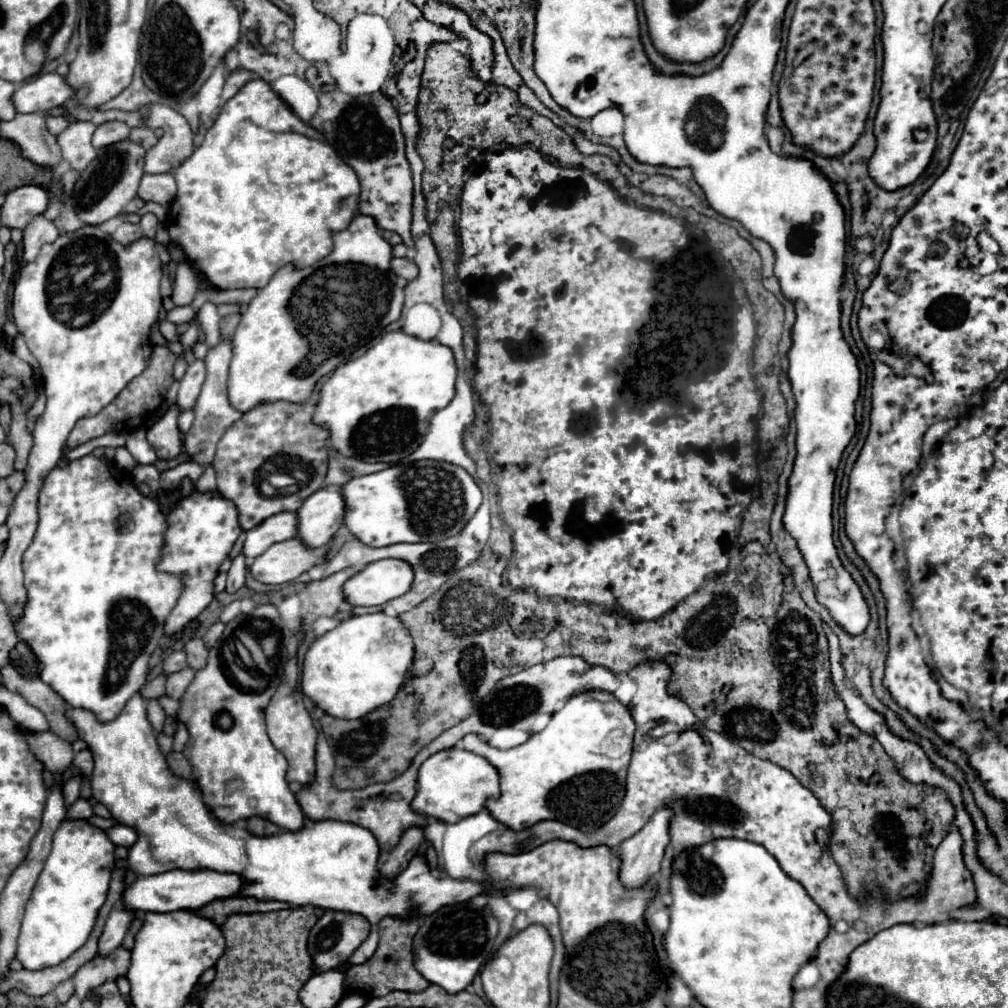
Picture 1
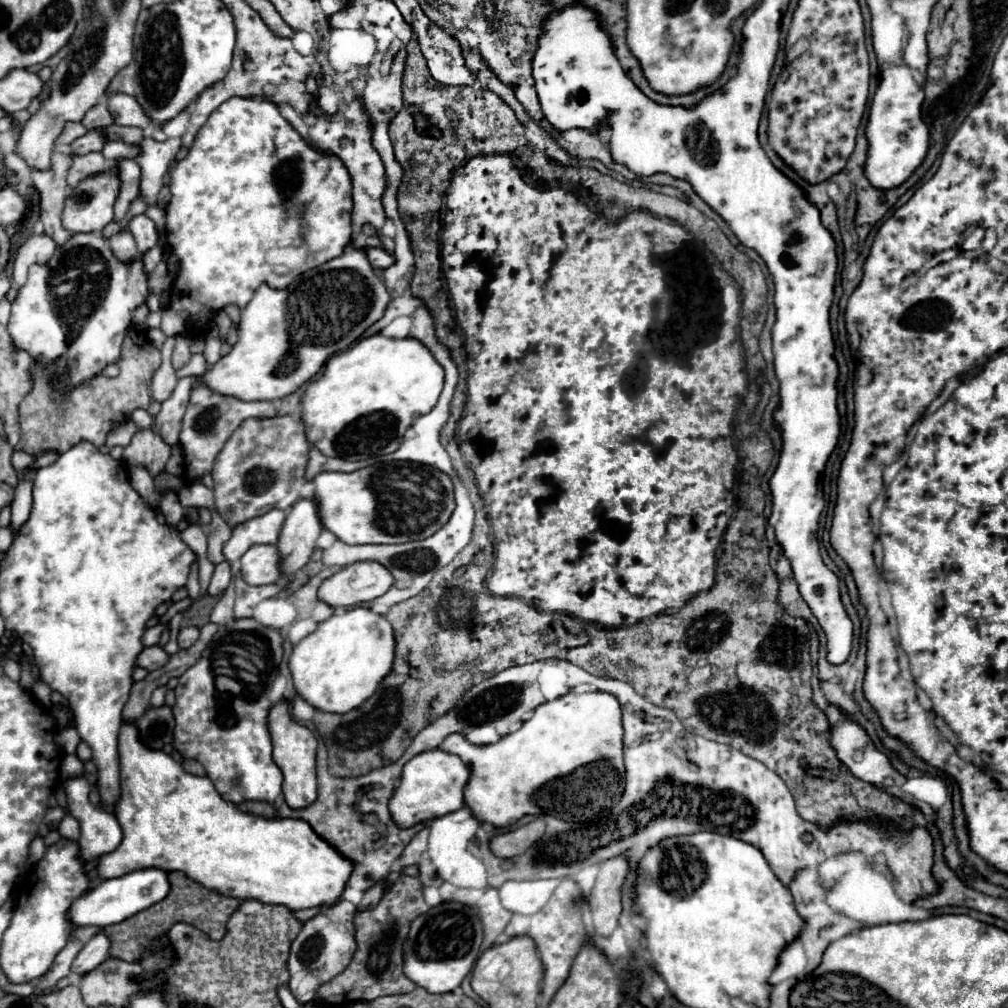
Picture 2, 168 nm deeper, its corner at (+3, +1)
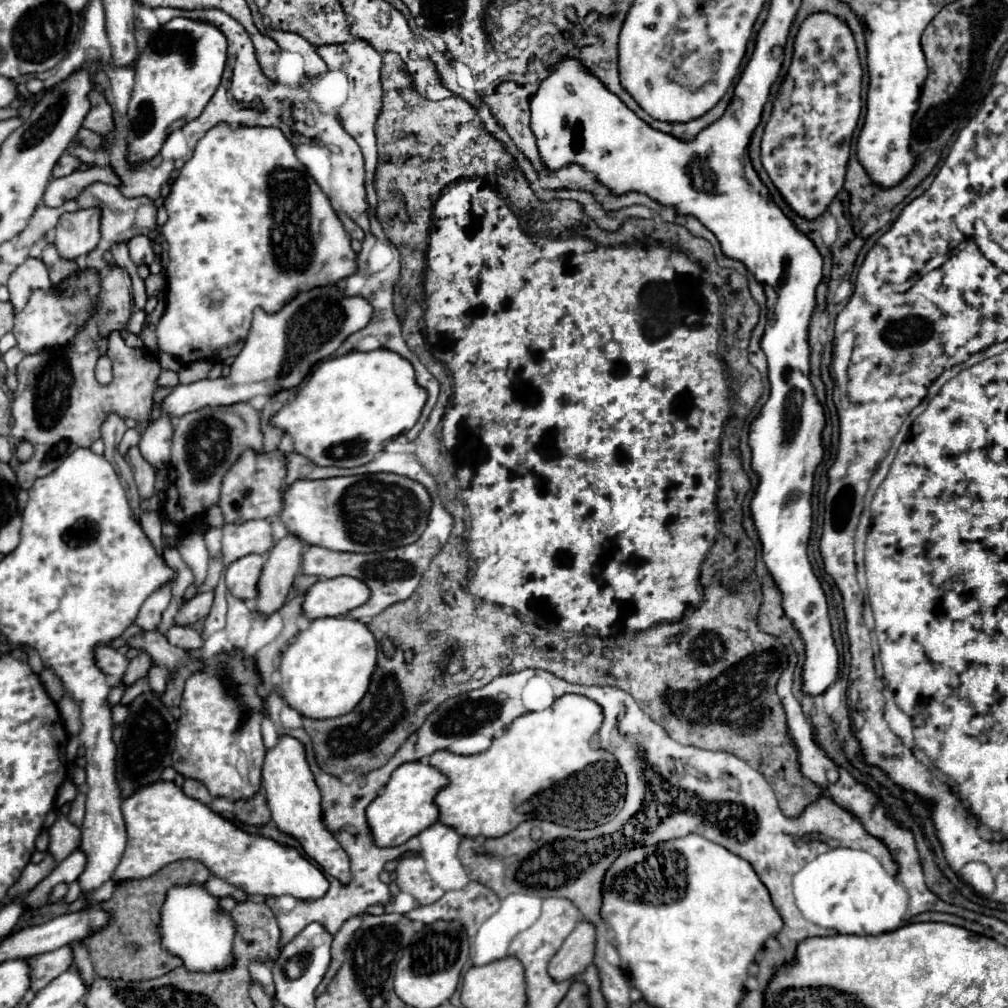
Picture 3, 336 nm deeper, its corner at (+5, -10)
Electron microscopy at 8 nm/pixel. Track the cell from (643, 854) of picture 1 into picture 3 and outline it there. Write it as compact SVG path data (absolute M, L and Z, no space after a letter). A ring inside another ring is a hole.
M579 922L577 928L567 936L559 952L551 958L547 972L555 982L565 982L579 976L593 962L595 928L587 922Z

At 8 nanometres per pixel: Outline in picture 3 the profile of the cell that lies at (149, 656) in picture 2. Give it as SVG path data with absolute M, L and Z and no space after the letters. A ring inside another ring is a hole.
M95 646L95 664L97 668L107 674L115 684L121 682L121 676L125 674L127 670L127 664L129 660L119 652L119 650L113 650L109 646Z

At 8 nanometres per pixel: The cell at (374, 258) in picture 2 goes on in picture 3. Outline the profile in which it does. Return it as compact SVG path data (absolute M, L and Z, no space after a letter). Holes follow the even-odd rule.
M211 128L197 142L193 158L179 170L165 208L169 220L161 234L169 248L169 290L167 308L155 332L159 350L183 364L207 360L213 352L245 340L255 308L275 314L299 292L337 284L355 272L349 234L279 128Z

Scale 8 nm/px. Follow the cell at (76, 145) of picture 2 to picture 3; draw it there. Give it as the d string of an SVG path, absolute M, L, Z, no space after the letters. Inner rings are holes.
M63 154L63 156L59 158L59 162L55 164L55 168L53 168L53 178L67 176L67 174L75 172L79 166L81 166L81 162L79 162L75 156L71 156L71 154Z

